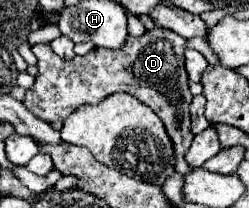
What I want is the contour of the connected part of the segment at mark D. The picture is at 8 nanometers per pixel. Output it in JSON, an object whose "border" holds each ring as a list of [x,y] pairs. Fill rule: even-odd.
{"border":[[[157,27],[145,31],[141,37],[127,37],[123,47],[119,49],[99,47],[83,57],[75,55],[73,59],[61,59],[53,53],[49,45],[33,45],[31,51],[37,57],[37,75],[35,85],[27,89],[23,105],[27,105],[27,109],[31,109],[31,113],[35,113],[39,119],[55,123],[67,119],[67,115],[73,113],[79,105],[95,105],[107,95],[119,91],[129,93],[137,101],[151,107],[163,121],[175,151],[175,171],[183,175],[189,169],[185,161],[185,151],[193,141],[193,133],[189,129],[189,105],[193,95],[189,91],[187,71],[183,69],[185,43],[187,39],[183,39],[181,35]]]}

